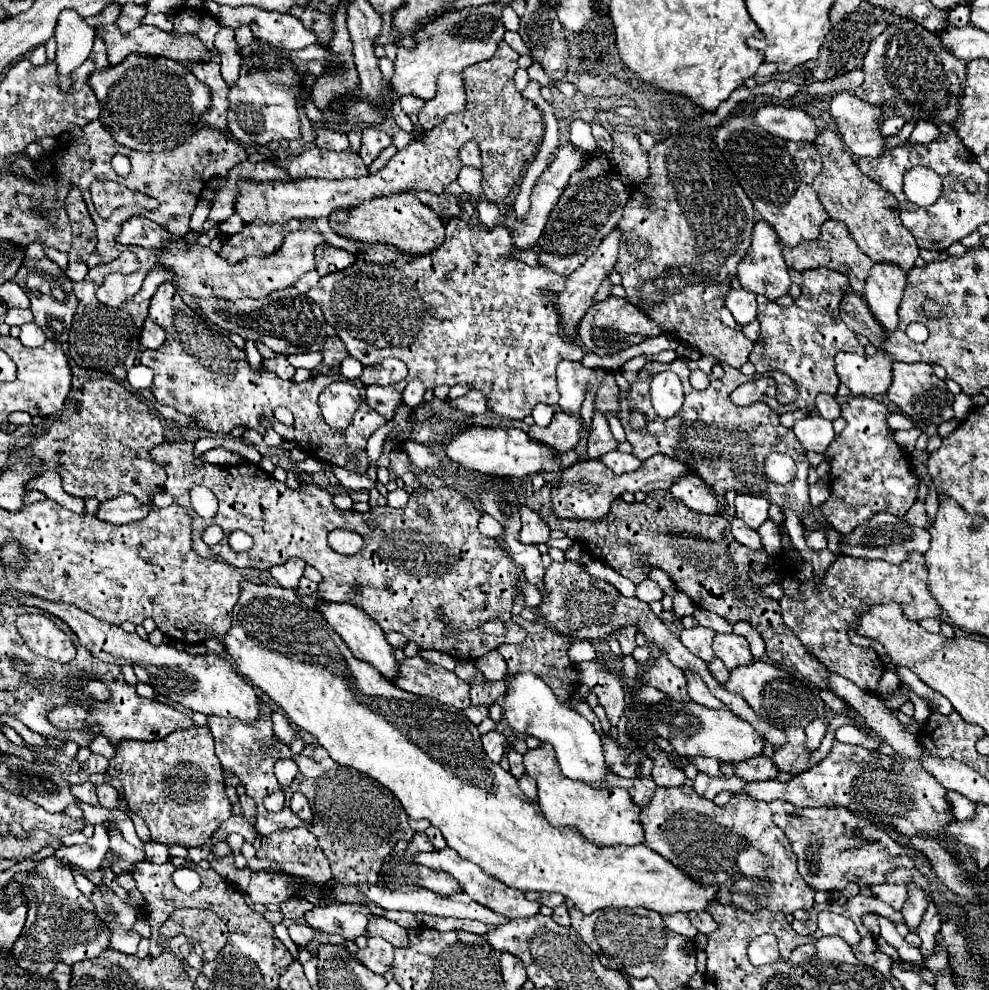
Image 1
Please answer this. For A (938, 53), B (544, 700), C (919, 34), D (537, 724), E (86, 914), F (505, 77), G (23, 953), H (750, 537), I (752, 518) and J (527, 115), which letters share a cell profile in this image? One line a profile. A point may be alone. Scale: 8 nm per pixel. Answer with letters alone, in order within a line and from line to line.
A C
B D
E G
F J
H
I

